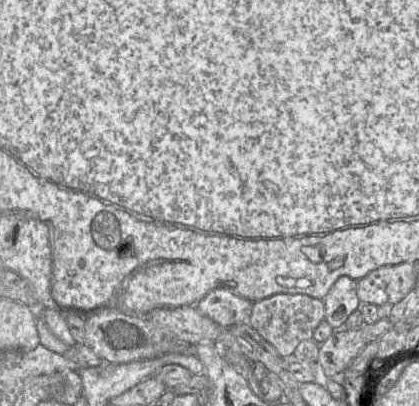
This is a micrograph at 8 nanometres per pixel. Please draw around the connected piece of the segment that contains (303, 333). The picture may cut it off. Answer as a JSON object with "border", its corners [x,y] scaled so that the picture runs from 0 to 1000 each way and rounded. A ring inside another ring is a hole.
{"border":[[[659,724],[601,744],[604,764],[592,796],[673,879],[697,877],[714,845],[742,835],[752,808],[776,788],[773,741],[726,724]]]}

